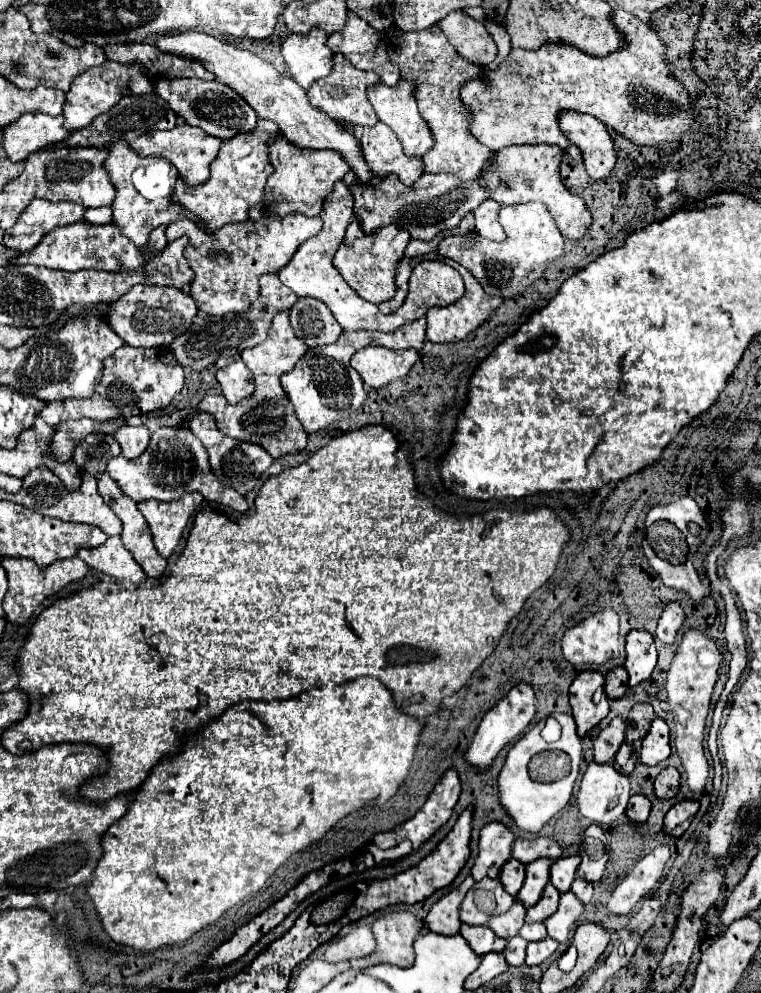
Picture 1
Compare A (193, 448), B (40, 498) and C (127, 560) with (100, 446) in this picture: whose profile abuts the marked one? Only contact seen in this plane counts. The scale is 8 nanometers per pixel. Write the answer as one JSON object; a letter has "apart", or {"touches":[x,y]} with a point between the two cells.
{"A":{"touches":[110,460]},"B":{"touches":[91,475]},"C":"apart"}

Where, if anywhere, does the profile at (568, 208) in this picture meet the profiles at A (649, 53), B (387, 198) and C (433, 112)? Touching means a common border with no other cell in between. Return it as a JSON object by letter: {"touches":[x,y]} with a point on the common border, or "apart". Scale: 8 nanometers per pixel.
{"A":{"touches":[531,144]},"B":{"touches":[485,187]},"C":{"touches":[486,164]}}

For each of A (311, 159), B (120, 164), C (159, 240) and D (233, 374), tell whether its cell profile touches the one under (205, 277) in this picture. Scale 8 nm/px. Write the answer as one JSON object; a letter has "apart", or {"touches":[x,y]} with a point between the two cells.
{"A":{"touches":[290,214]},"B":{"touches":[188,219]},"C":{"touches":[165,235]},"D":"apart"}

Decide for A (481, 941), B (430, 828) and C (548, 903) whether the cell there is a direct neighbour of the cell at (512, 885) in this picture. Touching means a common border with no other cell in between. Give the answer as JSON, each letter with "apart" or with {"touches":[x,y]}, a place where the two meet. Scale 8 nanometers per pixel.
{"A":"apart","B":"apart","C":"apart"}

